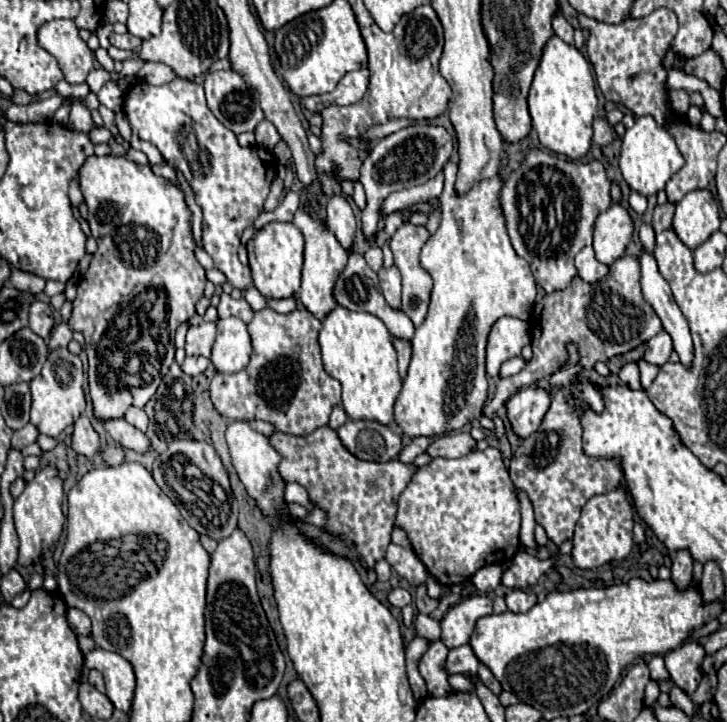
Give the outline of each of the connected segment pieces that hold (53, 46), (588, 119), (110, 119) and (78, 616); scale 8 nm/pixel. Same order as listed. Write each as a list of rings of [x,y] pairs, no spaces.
[[[51,20],[39,28],[37,38],[39,38],[39,44],[59,60],[59,66],[61,66],[65,80],[69,84],[83,84],[85,82],[87,74],[93,70],[93,52],[89,50],[87,42],[81,40],[79,30],[73,24],[73,20]]]
[[[551,36],[543,48],[543,56],[529,90],[529,114],[541,144],[551,152],[565,154],[573,160],[579,160],[589,152],[593,136],[591,124],[597,114],[595,78],[591,74],[591,64],[583,54],[575,46],[565,44],[559,36]]]
[[[103,105],[99,106],[98,111],[103,119],[104,127],[105,128],[107,127],[113,135],[115,136],[120,135],[114,122],[114,116],[115,116],[114,112]]]
[[[69,608],[67,616],[69,616],[69,624],[77,636],[89,636],[91,634],[91,620],[85,612],[81,612],[79,608]]]

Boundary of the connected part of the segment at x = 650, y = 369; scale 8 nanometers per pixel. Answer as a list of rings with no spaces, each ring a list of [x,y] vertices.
[[[641,358],[637,364],[639,364],[639,370],[641,370],[641,384],[643,384],[643,388],[647,390],[647,388],[651,386],[651,382],[655,380],[657,372],[659,372],[659,366],[649,364],[649,362],[647,362],[647,360],[643,360],[643,358]]]

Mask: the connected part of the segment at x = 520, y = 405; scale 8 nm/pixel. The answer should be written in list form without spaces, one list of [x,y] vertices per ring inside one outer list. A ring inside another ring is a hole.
[[[527,386],[513,394],[507,402],[507,414],[515,434],[521,438],[531,436],[539,428],[545,412],[549,410],[549,404],[551,394],[537,386]]]

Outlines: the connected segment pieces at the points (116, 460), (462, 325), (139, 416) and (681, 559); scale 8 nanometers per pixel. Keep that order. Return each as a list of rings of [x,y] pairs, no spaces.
[[[107,446],[101,450],[101,456],[103,456],[103,462],[109,464],[109,466],[117,466],[123,462],[123,450],[119,446]]]
[[[447,162],[443,174],[445,174],[445,190],[439,196],[443,210],[441,226],[421,250],[421,266],[431,274],[435,282],[431,290],[431,304],[425,322],[415,330],[413,338],[415,346],[413,346],[409,372],[407,378],[403,380],[403,390],[395,402],[395,422],[399,424],[401,432],[409,438],[419,438],[419,436],[437,438],[447,432],[459,430],[465,424],[469,424],[473,418],[481,416],[489,392],[487,372],[485,372],[485,344],[489,328],[501,316],[515,316],[519,320],[529,320],[537,294],[529,264],[515,254],[511,240],[507,236],[503,212],[499,206],[501,178],[495,176],[493,180],[481,180],[465,196],[457,196],[453,190],[457,164]]]
[[[131,406],[131,408],[127,410],[125,420],[127,420],[129,424],[133,424],[135,428],[139,428],[141,432],[145,432],[145,430],[147,430],[147,424],[149,424],[149,418],[147,418],[147,414],[143,412],[143,408],[135,408],[135,406]]]
[[[679,550],[673,558],[673,566],[671,566],[671,580],[679,586],[685,588],[691,582],[693,576],[693,558],[689,550]]]

